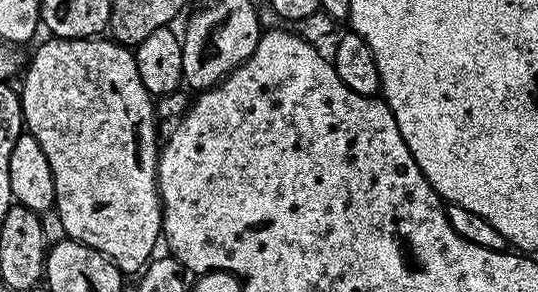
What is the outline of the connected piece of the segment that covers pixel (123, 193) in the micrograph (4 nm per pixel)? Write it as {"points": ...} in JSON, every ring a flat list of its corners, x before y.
{"points":[[65,37,48,39,45,45,37,47,32,62,29,65,27,62,22,73,23,77,24,89,19,90,19,95,20,106,24,112,24,123,27,132,31,133,34,139,38,139,42,151,46,151,46,159,50,162,50,171,54,175,54,191,56,192,54,211,61,217,65,234,71,240,80,241,92,249,97,249,102,256,109,257,120,268,121,273,125,275,139,274,157,252,156,241,158,245,162,237,162,218,160,215,160,191,156,188,156,158,158,156,156,125,158,125,158,118,154,108,154,98,151,93,146,91,146,87,142,83,142,75,138,75,135,52,129,46,119,45,111,39,66,39]]}

